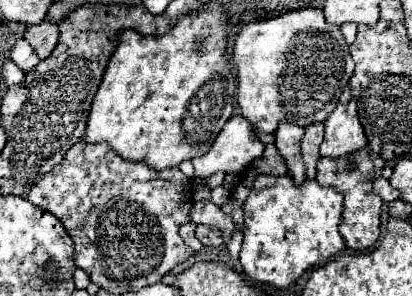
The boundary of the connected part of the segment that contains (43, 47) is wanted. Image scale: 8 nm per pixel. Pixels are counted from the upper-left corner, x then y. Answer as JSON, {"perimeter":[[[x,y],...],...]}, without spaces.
{"perimeter":[[[44,19],[40,25],[28,27],[26,33],[24,33],[24,39],[34,47],[36,55],[38,55],[40,59],[46,59],[58,43],[58,25],[54,25],[54,23],[50,23],[48,19]]]}

